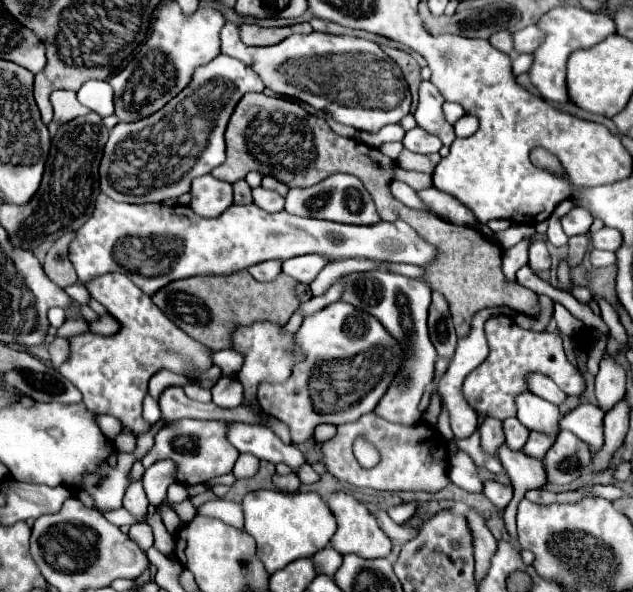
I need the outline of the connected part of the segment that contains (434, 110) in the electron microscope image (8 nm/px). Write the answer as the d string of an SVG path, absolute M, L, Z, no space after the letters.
M423 81L419 87L419 105L415 109L415 121L421 129L427 129L429 133L437 135L443 141L443 145L449 147L455 139L455 133L453 125L449 125L443 117L443 103L445 101L435 89L435 85L431 85L431 81Z

